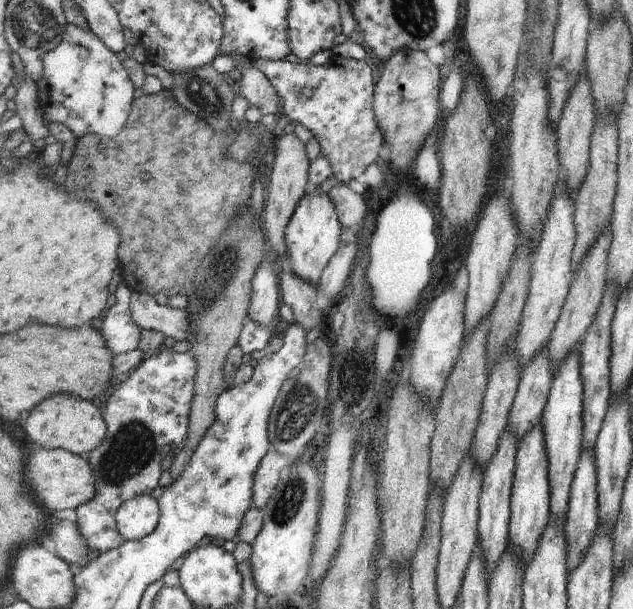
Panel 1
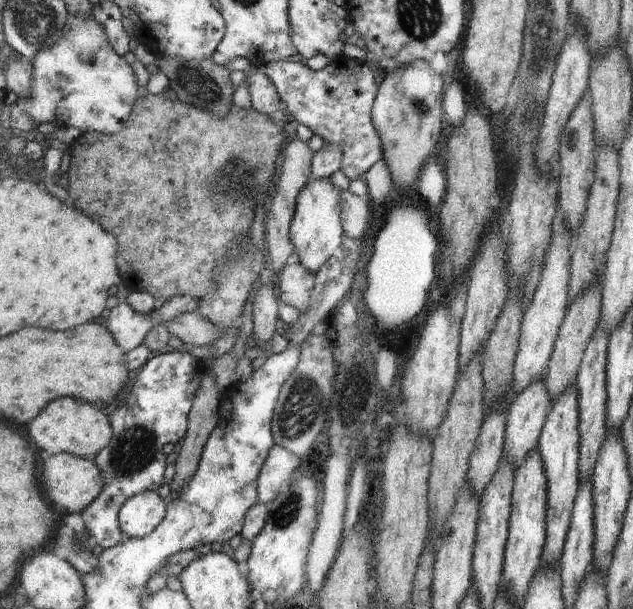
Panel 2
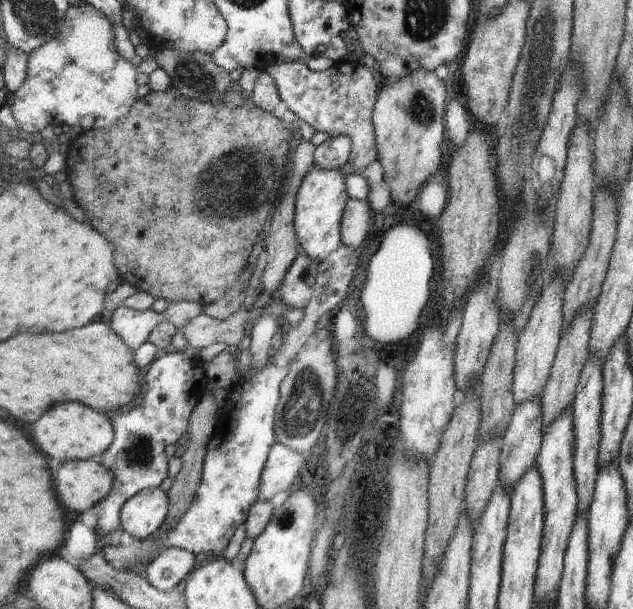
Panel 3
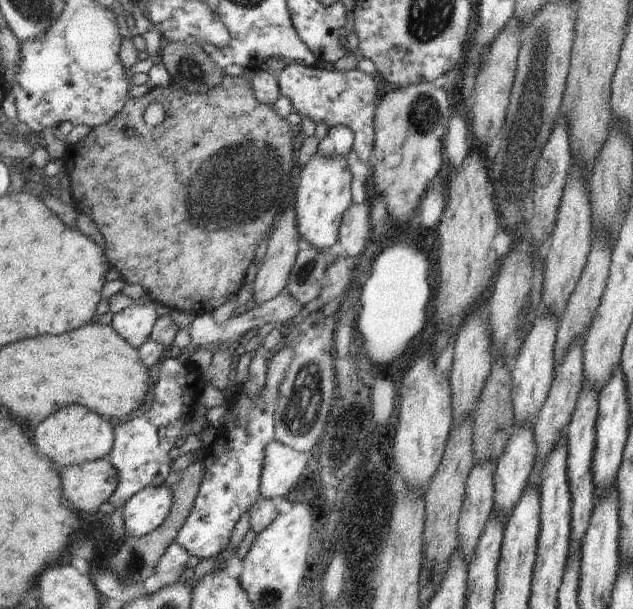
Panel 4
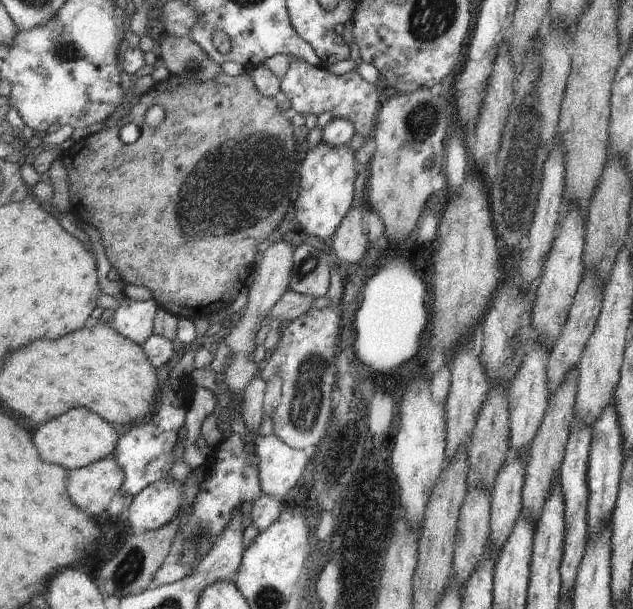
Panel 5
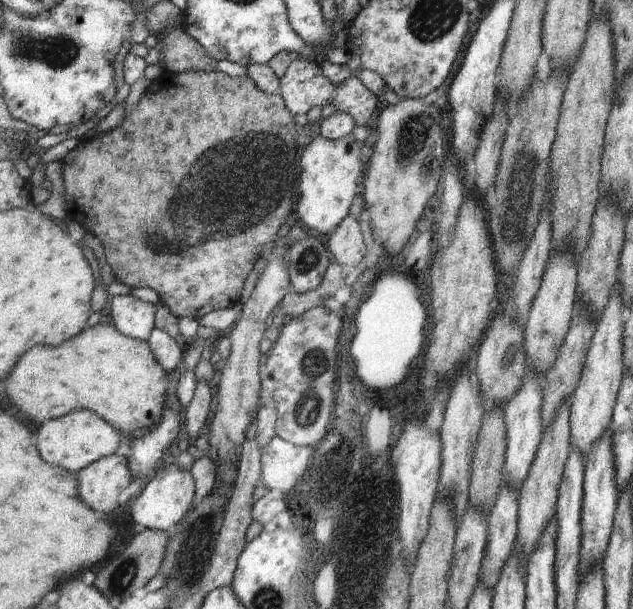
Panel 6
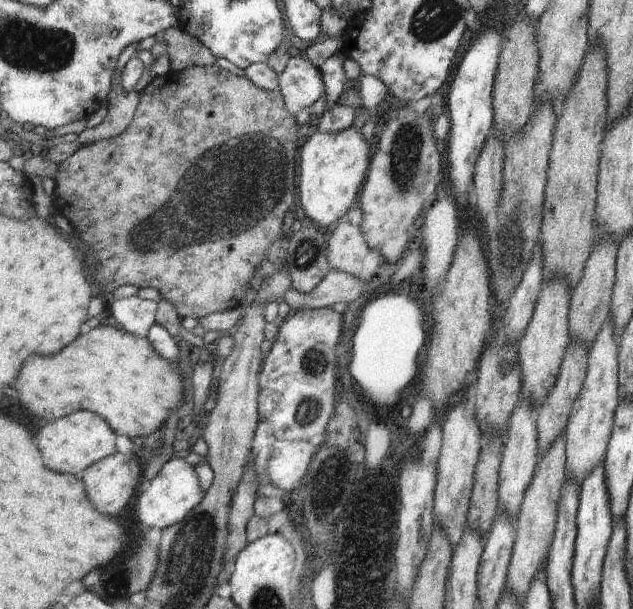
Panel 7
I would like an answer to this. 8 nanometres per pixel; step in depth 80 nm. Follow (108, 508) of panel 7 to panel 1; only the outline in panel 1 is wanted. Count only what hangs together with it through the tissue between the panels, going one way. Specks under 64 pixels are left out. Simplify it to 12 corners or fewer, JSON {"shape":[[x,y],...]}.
{"shape":[[32,444],[38,504],[76,510],[94,496],[94,470],[63,449]]}

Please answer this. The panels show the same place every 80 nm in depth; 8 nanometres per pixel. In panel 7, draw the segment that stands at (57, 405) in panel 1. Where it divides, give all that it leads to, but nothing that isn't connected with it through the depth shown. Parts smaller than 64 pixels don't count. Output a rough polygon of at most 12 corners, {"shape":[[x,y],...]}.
{"shape":[[74,412],[36,434],[44,466],[78,478],[117,453],[98,414]]}

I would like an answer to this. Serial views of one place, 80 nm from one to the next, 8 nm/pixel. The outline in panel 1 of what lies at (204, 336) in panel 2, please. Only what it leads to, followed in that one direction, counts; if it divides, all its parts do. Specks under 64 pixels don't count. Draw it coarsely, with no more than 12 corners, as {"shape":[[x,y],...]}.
{"shape":[[132,293],[128,312],[140,330],[176,341],[194,338],[185,310]]}

